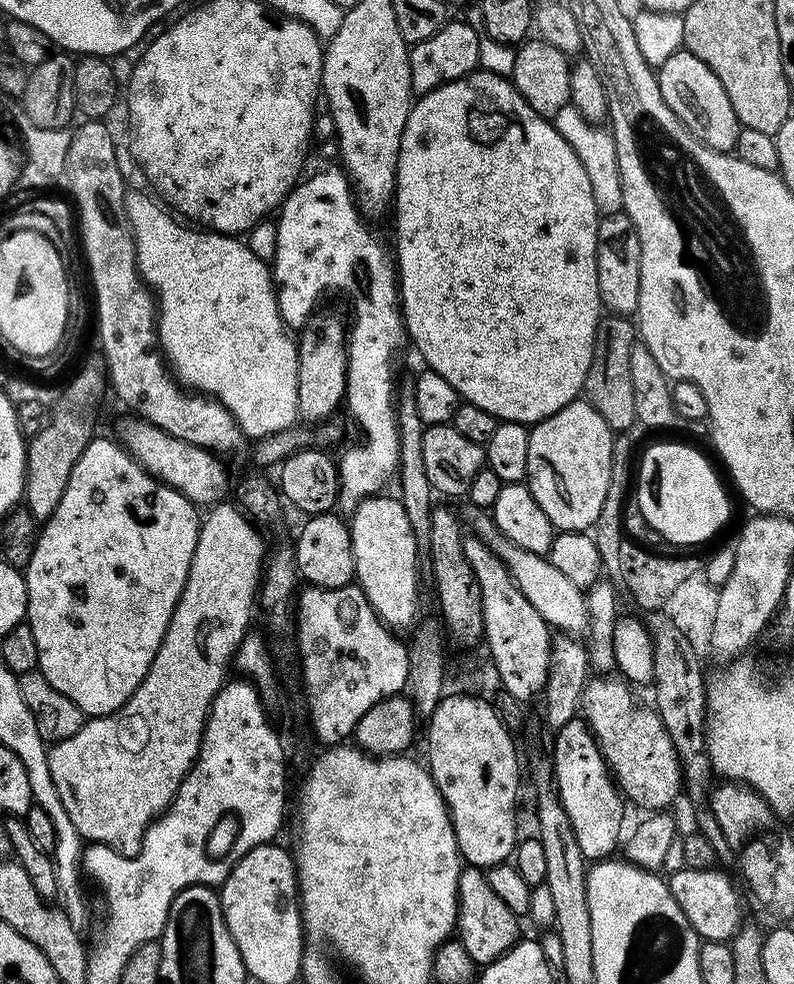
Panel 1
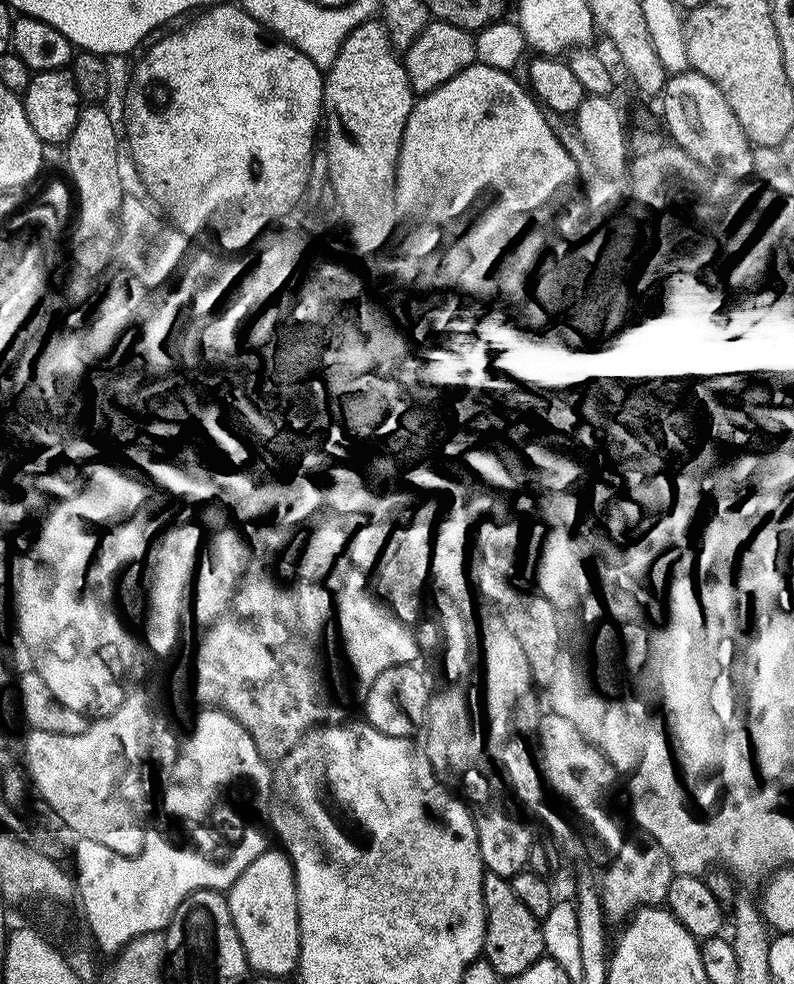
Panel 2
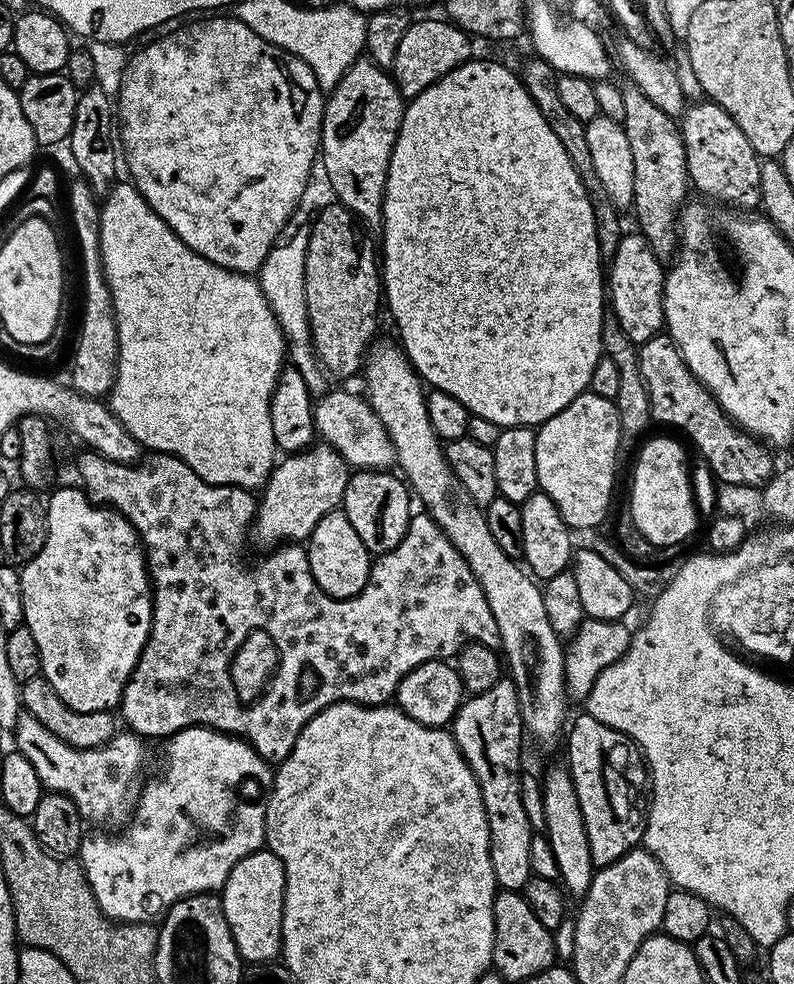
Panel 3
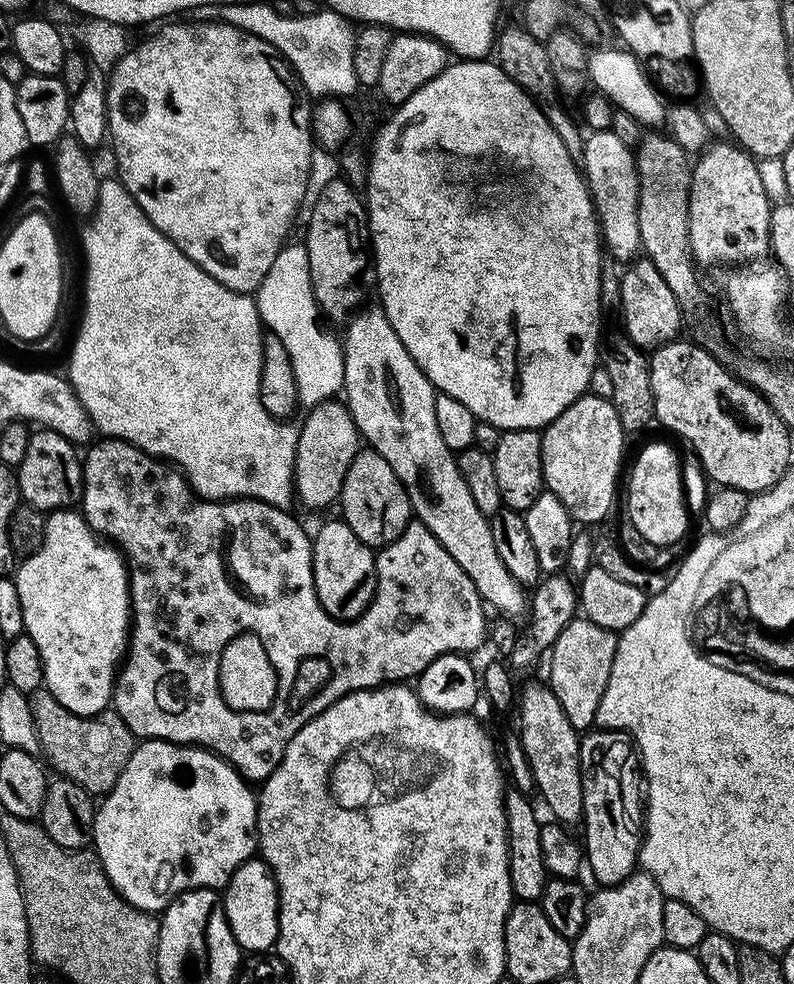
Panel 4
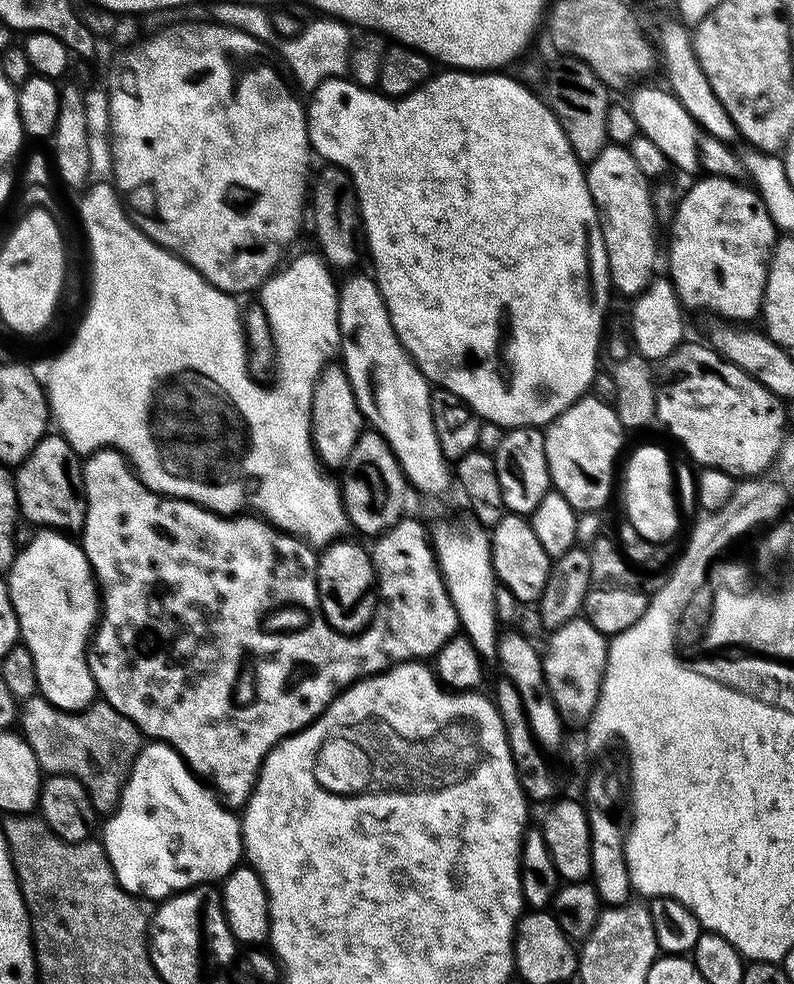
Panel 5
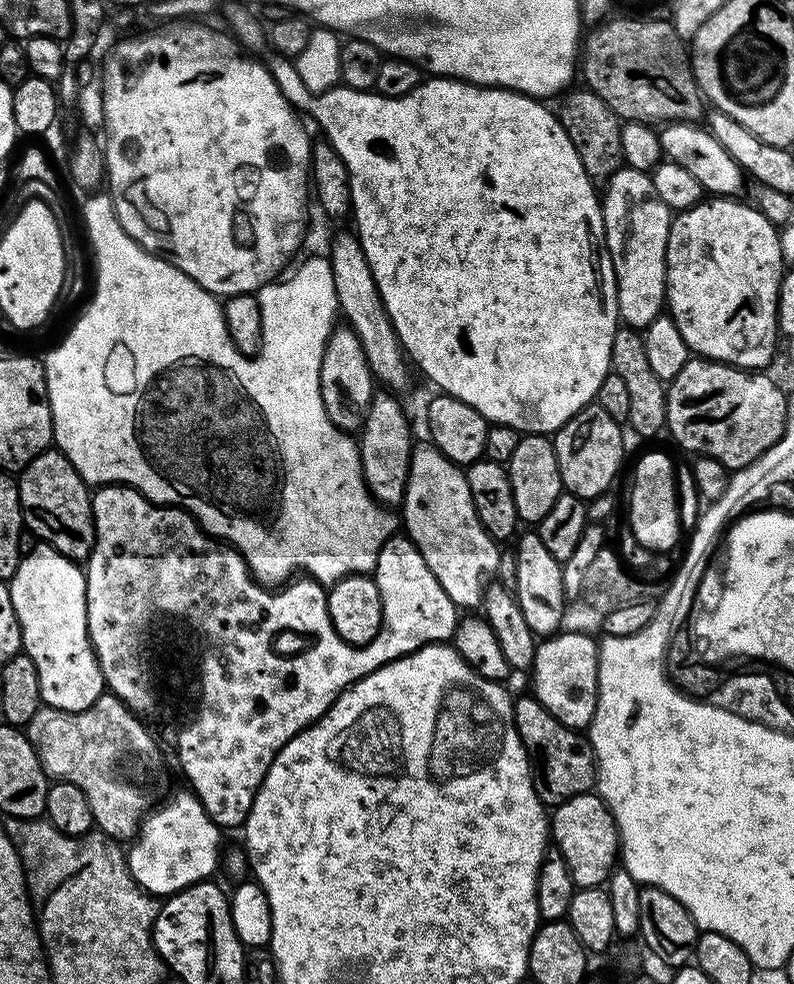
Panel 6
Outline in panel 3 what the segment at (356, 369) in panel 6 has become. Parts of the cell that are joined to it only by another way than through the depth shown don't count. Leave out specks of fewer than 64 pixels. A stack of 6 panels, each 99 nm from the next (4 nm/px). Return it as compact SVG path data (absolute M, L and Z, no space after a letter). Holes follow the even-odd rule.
M325 442L313 443L303 451L285 455L283 459L281 464L279 461L273 467L263 485L264 497L261 495L258 500L254 532L264 540L304 542L327 512L335 512L341 507L350 466L336 448Z

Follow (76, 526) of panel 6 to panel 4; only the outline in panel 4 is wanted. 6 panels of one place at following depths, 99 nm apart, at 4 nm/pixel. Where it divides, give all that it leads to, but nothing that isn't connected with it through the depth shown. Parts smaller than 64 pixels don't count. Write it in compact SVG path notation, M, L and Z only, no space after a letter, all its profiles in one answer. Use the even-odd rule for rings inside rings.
M40 428L29 435L25 457L16 468L16 477L21 501L45 514L75 509L84 495L81 453L77 445L52 429Z

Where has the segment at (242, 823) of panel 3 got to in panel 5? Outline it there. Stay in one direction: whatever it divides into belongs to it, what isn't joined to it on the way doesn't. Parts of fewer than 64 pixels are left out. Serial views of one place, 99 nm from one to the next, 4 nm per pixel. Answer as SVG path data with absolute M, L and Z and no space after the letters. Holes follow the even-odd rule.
M163 742L145 743L137 753L120 803L107 820L116 828L110 847L120 872L128 887L144 898L167 898L198 884L223 881L244 856L241 817Z

